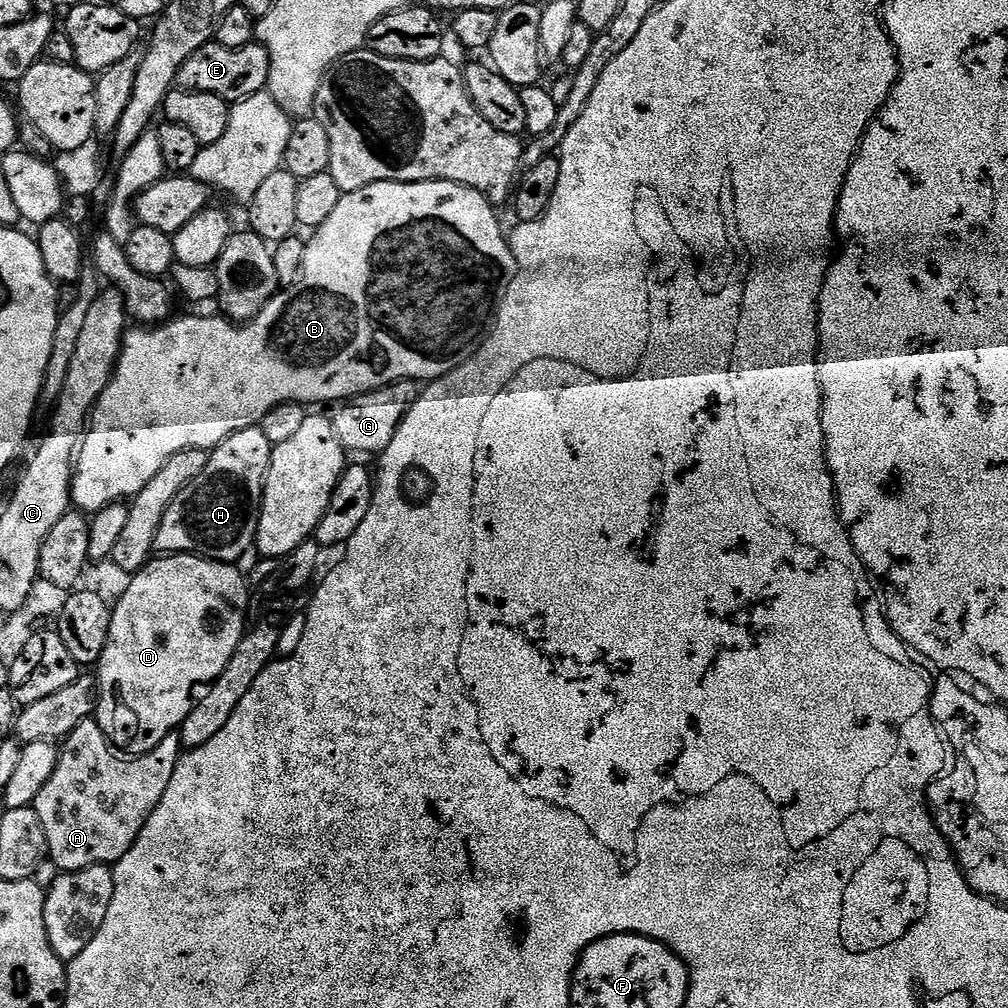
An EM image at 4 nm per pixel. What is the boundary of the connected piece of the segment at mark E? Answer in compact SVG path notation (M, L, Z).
M213 42L202 46L202 50L194 50L194 54L190 54L186 62L182 62L182 70L178 70L176 75L175 87L185 92L218 94L218 98L237 102L265 91L269 78L270 54L259 42L241 48L231 48Z

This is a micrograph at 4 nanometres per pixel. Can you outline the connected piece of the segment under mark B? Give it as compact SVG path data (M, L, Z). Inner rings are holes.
M374 182L362 190L341 195L334 214L330 214L330 218L326 218L326 222L322 222L322 226L311 233L312 241L309 239L305 243L300 275L296 277L295 283L277 291L252 321L239 324L219 315L177 315L165 320L163 324L136 326L125 331L124 340L120 343L120 356L116 359L116 368L92 410L84 438L80 442L80 450L76 453L72 469L72 504L84 514L95 514L109 508L111 504L131 501L132 497L138 494L138 490L142 490L142 486L146 486L146 482L150 482L150 478L154 478L154 474L158 474L158 470L162 470L162 466L166 466L166 462L174 454L191 448L214 449L235 432L257 427L261 418L279 404L294 402L313 406L312 404L328 404L331 400L347 402L363 396L366 392L377 392L387 384L396 384L400 380L438 380L447 372L453 372L458 366L462 366L484 343L486 333L493 327L496 314L500 311L500 302L510 282L516 277L517 253L506 232L500 229L496 212L497 209L486 197L478 194L478 190L454 182Z

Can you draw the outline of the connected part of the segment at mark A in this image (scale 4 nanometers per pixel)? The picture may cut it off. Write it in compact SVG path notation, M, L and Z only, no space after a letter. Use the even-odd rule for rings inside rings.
M94 718L83 720L69 736L65 736L58 748L54 774L50 774L46 786L38 790L34 805L38 822L42 822L46 834L49 857L59 871L77 872L95 864L115 866L134 846L150 814L154 814L158 802L162 802L162 794L166 794L166 786L170 786L170 778L174 778L181 755L179 731L162 738L162 742L145 756L121 754L108 743L106 734Z

